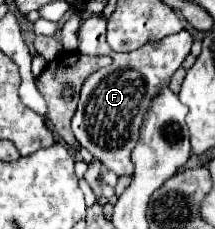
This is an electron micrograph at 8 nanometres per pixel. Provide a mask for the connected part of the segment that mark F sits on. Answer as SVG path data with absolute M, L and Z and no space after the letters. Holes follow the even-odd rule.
M89 16L81 22L79 34L77 34L81 52L109 54L113 58L113 64L107 68L101 68L99 72L91 74L85 80L71 128L73 128L75 140L81 146L85 146L97 160L101 160L103 166L113 170L117 176L125 176L125 174L131 174L133 170L131 150L137 144L139 126L151 104L151 98L159 94L159 90L169 86L171 76L191 52L193 36L187 30L181 30L179 34L167 36L161 42L153 42L153 44L141 46L139 50L121 54L121 52L111 50L111 46L107 46L106 30L107 20L103 16ZM115 70L121 70L121 72L137 70L139 74L113 74Z

